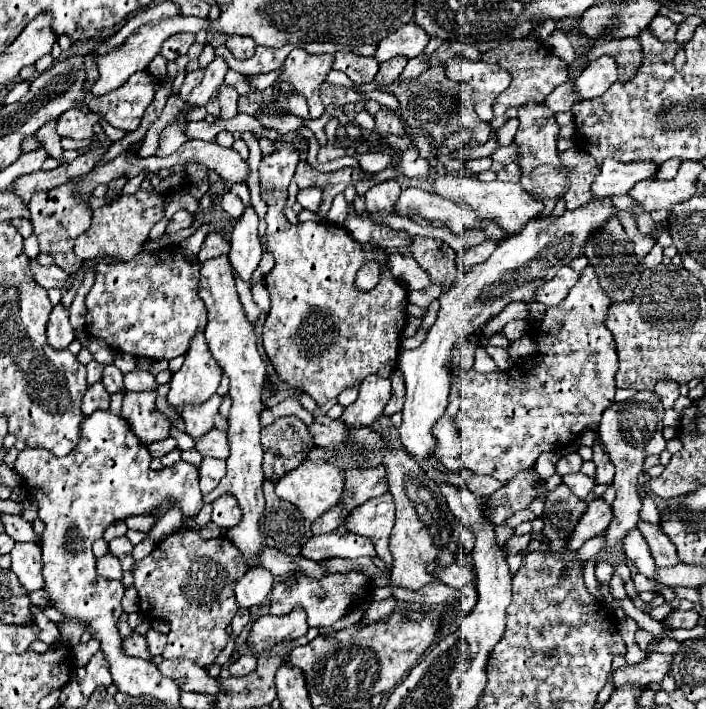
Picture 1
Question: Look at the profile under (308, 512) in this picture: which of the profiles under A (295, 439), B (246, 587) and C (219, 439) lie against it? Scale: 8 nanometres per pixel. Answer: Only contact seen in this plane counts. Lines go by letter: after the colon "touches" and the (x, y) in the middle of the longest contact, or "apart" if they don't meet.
A: touches (290, 470)
B: apart
C: apart

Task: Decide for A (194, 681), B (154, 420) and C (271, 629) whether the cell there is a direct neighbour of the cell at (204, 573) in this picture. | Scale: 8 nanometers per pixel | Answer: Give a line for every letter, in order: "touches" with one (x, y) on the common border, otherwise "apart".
A: touches (185, 658)
B: apart
C: apart

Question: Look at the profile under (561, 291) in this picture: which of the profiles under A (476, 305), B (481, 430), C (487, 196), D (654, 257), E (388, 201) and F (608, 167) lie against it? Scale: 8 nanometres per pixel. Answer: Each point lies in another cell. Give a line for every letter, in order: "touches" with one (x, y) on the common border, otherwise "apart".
A: touches (547, 280)
B: touches (568, 292)
C: apart
D: apart
E: apart
F: apart

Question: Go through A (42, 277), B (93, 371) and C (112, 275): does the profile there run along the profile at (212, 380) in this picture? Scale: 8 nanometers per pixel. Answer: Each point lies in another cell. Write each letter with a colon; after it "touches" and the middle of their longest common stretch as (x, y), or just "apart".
A: apart
B: apart
C: touches (191, 338)

